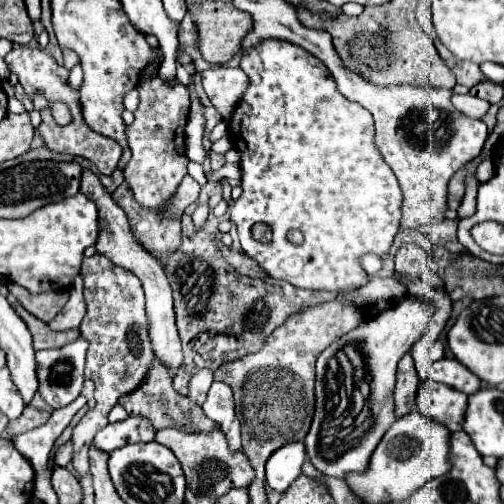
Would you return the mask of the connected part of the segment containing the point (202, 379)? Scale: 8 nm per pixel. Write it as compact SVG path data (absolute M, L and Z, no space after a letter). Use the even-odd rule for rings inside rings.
M202 369L202 371L196 373L194 379L190 381L190 393L188 393L188 397L192 397L194 401L198 401L198 405L202 405L202 401L206 399L206 393L208 393L212 381L214 381L212 375L214 375L212 371Z

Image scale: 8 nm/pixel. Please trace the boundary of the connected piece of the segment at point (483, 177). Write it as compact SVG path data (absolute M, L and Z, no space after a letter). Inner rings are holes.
M491 159L484 160L476 170L476 177L484 183L493 177L494 171L494 162Z

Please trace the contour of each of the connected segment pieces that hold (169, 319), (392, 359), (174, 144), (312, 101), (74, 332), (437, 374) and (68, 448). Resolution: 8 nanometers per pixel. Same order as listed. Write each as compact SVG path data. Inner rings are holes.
M84 171L82 173L82 185L80 191L90 197L96 205L98 205L98 215L102 217L102 233L98 237L96 243L96 253L102 253L104 257L108 257L114 265L130 269L134 275L138 275L138 279L144 285L144 293L146 293L146 313L148 313L148 329L150 329L150 341L154 347L154 355L158 357L158 361L170 369L172 375L176 375L176 371L182 367L184 357L182 357L182 347L180 347L180 337L178 337L178 329L176 329L176 319L174 319L174 309L172 309L172 289L166 281L166 273L160 265L160 261L146 251L140 241L134 237L128 217L126 213L114 203L114 199L104 191L100 179L92 173L92 171Z
M404 299L394 309L382 313L382 317L374 321L364 321L358 329L352 329L346 337L340 337L330 345L316 361L316 411L312 427L304 439L306 455L310 463L324 475L344 479L346 473L364 473L368 469L370 457L384 437L386 429L394 423L394 383L396 383L396 365L398 361L412 349L412 345L422 337L422 333L428 327L428 321L432 319L430 309L420 299ZM352 345L364 365L352 365L352 361L346 357L344 349Z
M160 77L142 81L138 85L140 105L134 111L134 123L126 127L126 141L132 151L132 159L124 169L124 179L146 209L162 207L178 189L186 175L186 151L184 151L184 127L190 111L190 91L178 79L172 83Z
M266 39L260 41L258 45L254 45L252 49L242 53L242 61L240 61L240 69L248 75L250 83L246 87L246 91L242 93L230 121L228 121L228 135L232 145L236 145L236 149L240 151L240 169L242 169L242 195L238 201L234 201L228 209L230 213L230 221L236 225L238 229L238 237L240 237L240 245L242 251L256 259L258 265L262 265L262 269L274 277L274 279L284 279L296 287L302 289L324 289L324 291L340 291L340 289L356 289L368 283L368 273L360 267L358 259L364 253L376 253L376 255L386 255L390 251L390 245L394 241L394 235L398 231L398 217L400 217L400 205L402 205L402 193L398 189L398 183L394 181L394 173L390 173L390 167L386 163L382 163L382 157L378 157L378 151L374 149L374 121L370 117L370 113L358 105L348 101L346 97L342 97L340 93L336 93L336 85L334 79L330 77L330 71L326 69L326 65L316 59L312 53L308 53L306 49L298 47L298 45L290 45L290 41L280 41L280 39ZM254 223L266 223L272 229L272 243L260 243L252 237L252 225ZM290 229L298 229L304 235L304 243L302 245L292 245L286 239L286 233Z
M16 305L14 311L20 315L20 319L28 325L32 337L34 337L34 349L50 349L50 347L62 347L70 341L74 341L74 337L80 335L78 329L70 329L70 331L52 331L46 323L42 323L40 319L36 319L34 315L30 315L22 305Z
M444 357L440 361L434 361L430 367L430 377L434 381L450 385L450 387L454 387L466 395L480 389L480 379L468 367L464 367L458 359L446 359Z
M68 441L68 443L58 447L58 451L56 451L56 465L58 467L66 467L70 463L70 457L72 457L72 445Z

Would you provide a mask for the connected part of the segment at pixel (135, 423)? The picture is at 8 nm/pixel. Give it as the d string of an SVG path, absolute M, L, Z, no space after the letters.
M128 417L124 421L106 425L102 431L96 433L94 437L94 447L100 451L114 451L122 445L128 443L140 443L140 441L154 441L154 427L146 425L146 421L142 421L142 417Z

